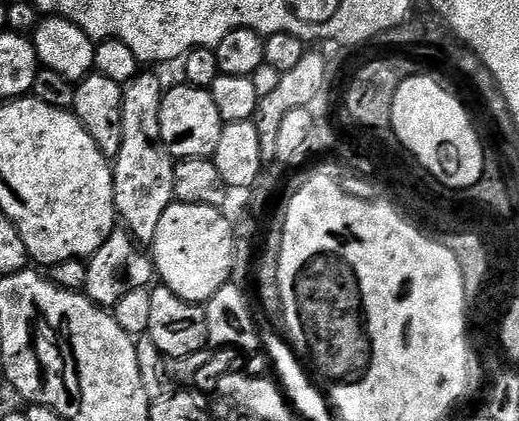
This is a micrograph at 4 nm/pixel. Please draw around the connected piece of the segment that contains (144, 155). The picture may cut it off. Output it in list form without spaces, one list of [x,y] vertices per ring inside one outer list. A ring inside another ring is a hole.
[[[139,72],[122,91],[122,106],[124,107],[124,143],[121,144],[117,157],[113,158],[114,171],[114,207],[117,216],[126,232],[134,236],[139,243],[153,243],[156,230],[160,228],[160,218],[170,205],[175,204],[174,167],[175,157],[166,149],[164,139],[160,135],[160,107],[164,84],[154,73]]]

